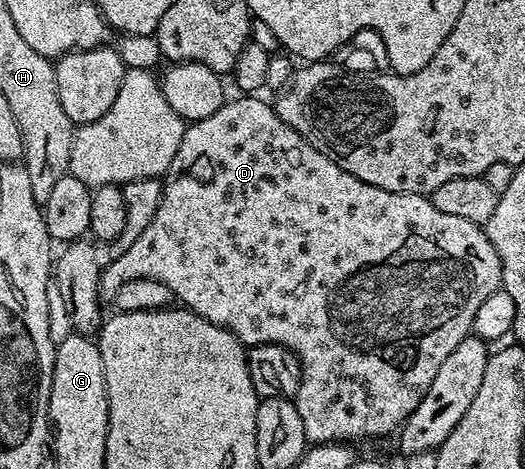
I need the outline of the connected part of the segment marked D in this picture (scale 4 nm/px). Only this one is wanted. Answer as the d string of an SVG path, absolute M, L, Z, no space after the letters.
M263 97L239 98L243 99L224 102L213 117L194 120L184 130L177 157L173 157L173 165L169 165L162 180L162 195L153 219L145 225L141 237L125 249L125 253L114 256L110 260L112 263L108 267L106 264L99 272L100 300L107 305L114 304L123 283L152 279L169 288L172 296L188 311L233 333L247 347L272 343L289 349L301 365L301 385L293 402L297 413L301 413L301 425L305 425L308 444L355 445L358 439L394 436L409 413L421 405L421 397L429 393L429 385L433 385L433 377L437 377L437 369L441 369L445 357L449 357L449 353L453 353L453 349L457 349L457 345L472 334L473 317L477 317L477 309L481 309L485 297L500 290L503 266L497 257L497 249L480 224L452 217L450 213L441 213L441 209L433 206L426 195L389 193L353 177L353 173L345 173L337 161L329 161L325 153L317 153L313 145L304 141L301 133L285 125L274 106L259 99Z

